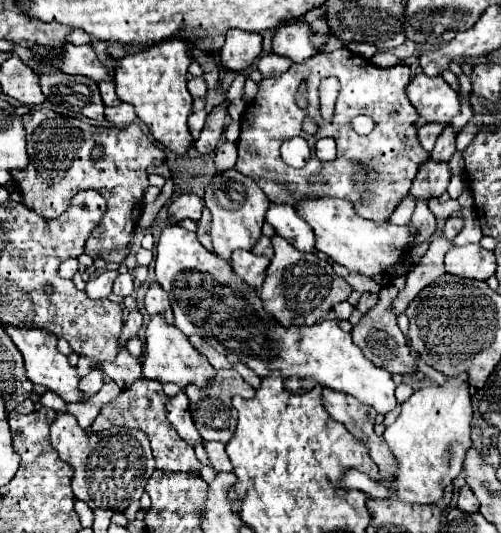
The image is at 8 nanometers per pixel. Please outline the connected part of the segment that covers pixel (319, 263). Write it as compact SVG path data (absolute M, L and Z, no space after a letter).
M275 235L271 243L275 255L271 259L271 265L267 267L267 277L259 291L259 297L265 311L269 311L283 327L313 325L323 317L323 313L333 309L335 303L347 299L347 295L351 293L351 285L333 271L331 263L325 257L319 257L317 253L301 253L279 235Z

